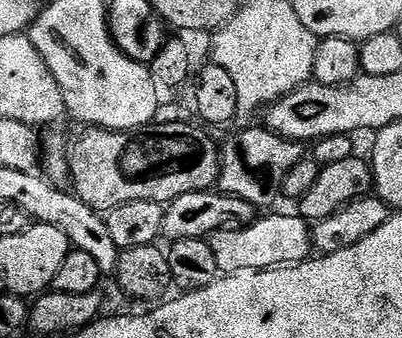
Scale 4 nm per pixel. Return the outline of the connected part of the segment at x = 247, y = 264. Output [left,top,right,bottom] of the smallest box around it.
[208,213,311,276]

